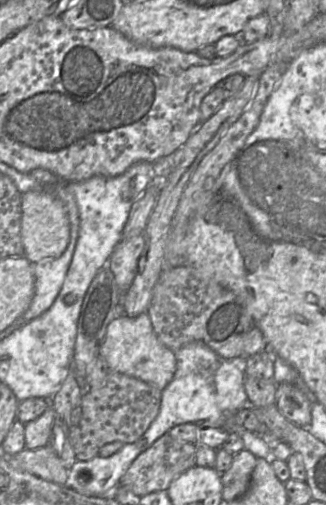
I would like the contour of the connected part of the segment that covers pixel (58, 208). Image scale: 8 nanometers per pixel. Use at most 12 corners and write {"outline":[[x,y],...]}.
{"outline":[[22,195],[23,255],[60,257],[70,240],[63,203]]}

